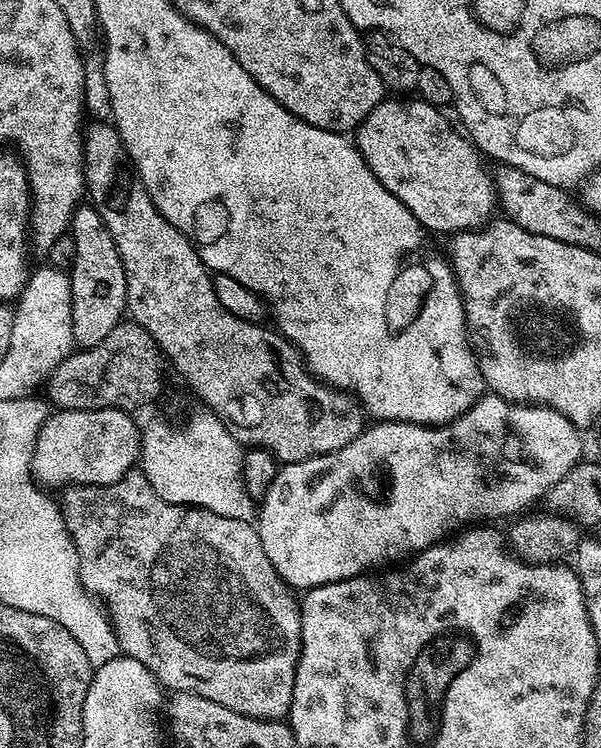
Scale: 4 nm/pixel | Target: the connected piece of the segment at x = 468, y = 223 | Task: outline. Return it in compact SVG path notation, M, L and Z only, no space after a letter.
M386 98L371 114L355 129L354 143L360 157L366 166L418 218L421 228L432 232L466 232L475 230L489 219L492 208L494 212L494 184L491 179L480 176L476 180L476 196L472 193L472 152L471 143L459 131L451 132L444 128L444 120L440 117L441 109L435 104L427 104L424 100L413 98L407 104L407 99Z

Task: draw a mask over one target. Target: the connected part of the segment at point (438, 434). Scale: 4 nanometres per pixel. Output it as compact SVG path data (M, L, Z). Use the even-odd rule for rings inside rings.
M495 394L481 395L480 399L470 406L470 410L466 410L458 419L443 426L378 422L372 427L374 428L365 427L360 435L355 436L346 446L342 446L342 450L334 450L330 454L322 454L314 458L306 458L302 462L283 465L270 482L266 494L259 501L260 521L255 521L254 527L260 536L262 550L266 552L266 558L270 560L277 574L283 578L285 584L293 589L307 590L323 584L333 584L339 580L349 580L351 576L363 576L369 570L379 569L384 566L379 566L379 564L384 564L387 560L401 559L400 561L403 561L417 552L425 552L432 544L441 543L445 537L459 529L456 528L459 524L492 522L495 516L512 516L515 512L523 513L523 508L530 507L535 500L543 501L554 485L582 460L580 457L581 433L571 427L564 416L547 406L513 404ZM512 439L520 443L520 452L512 452L504 460L504 451L511 446Z

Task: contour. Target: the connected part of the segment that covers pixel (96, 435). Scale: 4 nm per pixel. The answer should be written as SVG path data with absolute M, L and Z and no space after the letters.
M70 408L56 410L49 415L48 420L40 428L36 436L36 444L32 447L30 472L37 485L48 488L67 489L69 486L83 486L86 484L113 484L121 480L126 473L133 471L134 465L140 459L141 429L136 428L133 417L116 408L106 410L82 410Z

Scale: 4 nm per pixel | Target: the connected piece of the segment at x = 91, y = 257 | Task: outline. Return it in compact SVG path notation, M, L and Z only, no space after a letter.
M94 206L77 207L72 213L70 235L76 240L77 253L70 267L72 282L72 338L81 349L93 348L122 323L126 316L126 276L114 238Z

